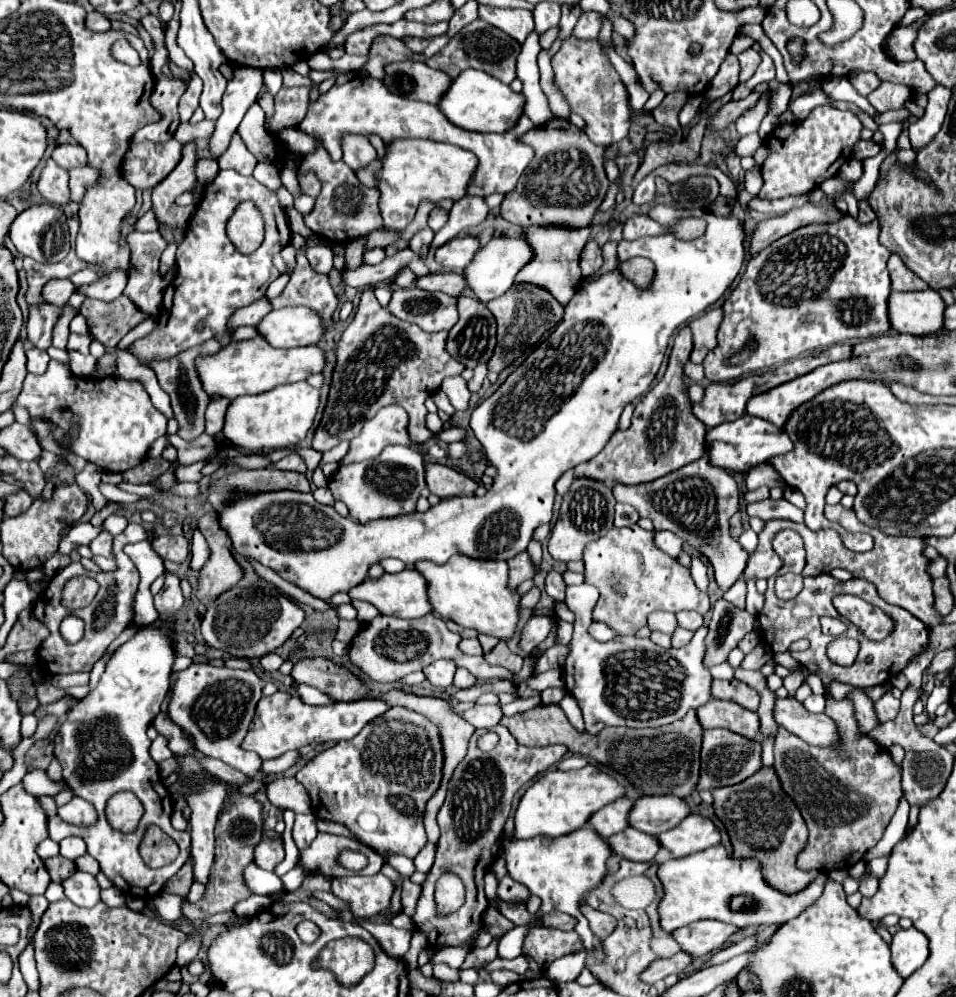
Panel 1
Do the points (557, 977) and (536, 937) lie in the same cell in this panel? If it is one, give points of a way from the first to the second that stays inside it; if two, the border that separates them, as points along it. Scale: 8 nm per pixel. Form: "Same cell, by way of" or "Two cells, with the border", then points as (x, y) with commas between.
Two cells, with the border (542, 971), (546, 970), (552, 961), (568, 953), (575, 953), (585, 949)

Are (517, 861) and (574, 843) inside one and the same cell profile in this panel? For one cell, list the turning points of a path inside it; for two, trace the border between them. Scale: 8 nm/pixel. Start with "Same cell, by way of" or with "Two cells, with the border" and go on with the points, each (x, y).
Same cell, by way of (545, 861)

